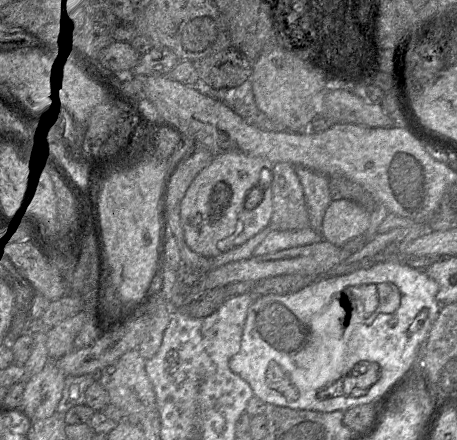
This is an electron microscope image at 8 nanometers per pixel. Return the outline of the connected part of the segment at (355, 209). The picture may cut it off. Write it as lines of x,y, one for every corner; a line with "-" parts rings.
332,200
321,226
321,235
329,243
342,247
351,239
365,235
370,226
370,213
354,201

